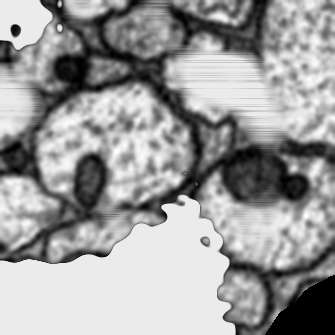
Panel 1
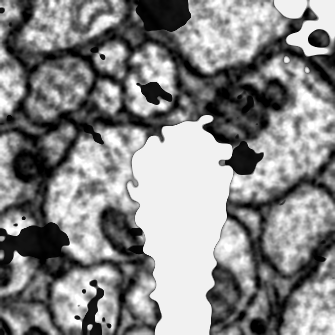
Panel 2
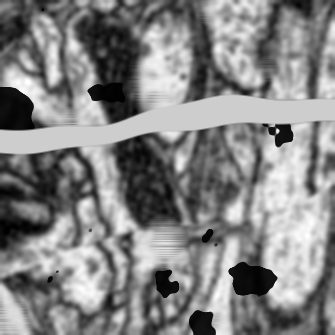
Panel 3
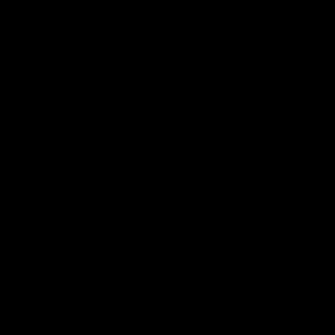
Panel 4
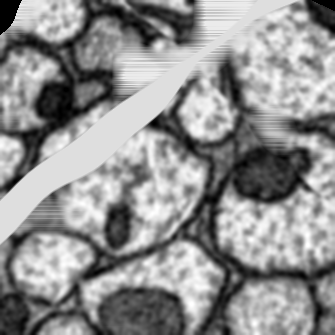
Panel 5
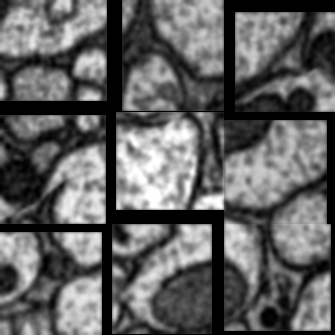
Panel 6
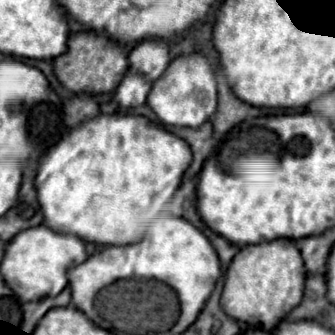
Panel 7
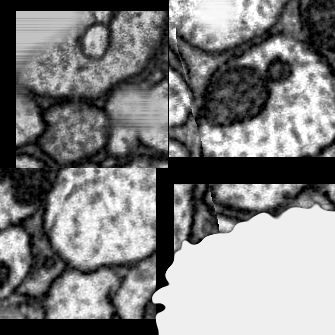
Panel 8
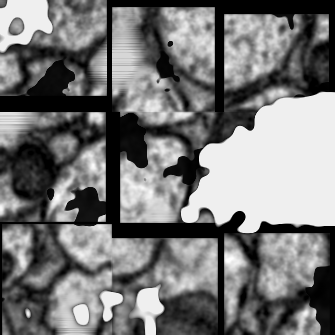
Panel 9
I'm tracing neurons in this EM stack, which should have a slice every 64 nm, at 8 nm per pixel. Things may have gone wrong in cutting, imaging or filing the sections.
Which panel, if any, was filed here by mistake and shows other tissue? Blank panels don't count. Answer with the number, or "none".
3

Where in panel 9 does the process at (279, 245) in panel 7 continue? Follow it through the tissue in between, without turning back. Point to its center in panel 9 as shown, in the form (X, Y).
(293, 257)

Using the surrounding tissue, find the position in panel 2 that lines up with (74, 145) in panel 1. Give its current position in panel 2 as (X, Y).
(84, 215)

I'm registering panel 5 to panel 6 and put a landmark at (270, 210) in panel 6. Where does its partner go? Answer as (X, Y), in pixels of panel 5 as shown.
(252, 273)

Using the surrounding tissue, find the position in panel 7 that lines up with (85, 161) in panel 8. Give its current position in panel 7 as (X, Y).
(87, 99)

